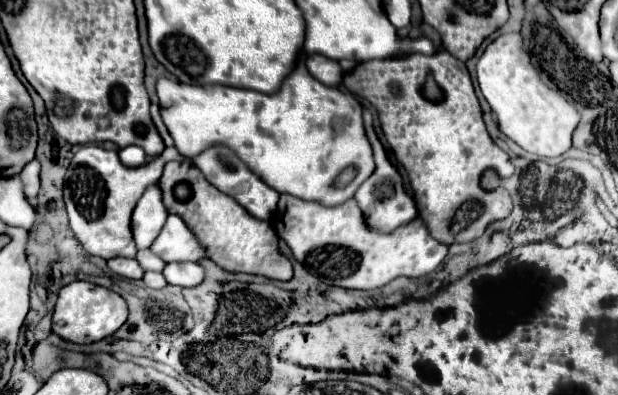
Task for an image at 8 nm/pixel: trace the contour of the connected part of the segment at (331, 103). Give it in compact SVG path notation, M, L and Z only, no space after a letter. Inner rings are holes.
M297 66L283 82L281 92L275 94L219 84L195 86L159 78L157 96L165 124L155 104L151 106L151 118L165 144L171 134L175 148L187 158L195 158L215 144L229 146L253 174L277 192L317 200L323 206L337 206L353 198L355 190L375 170L359 102L351 94L321 84L305 66ZM351 164L357 166L353 182L341 190L333 188L335 176Z

